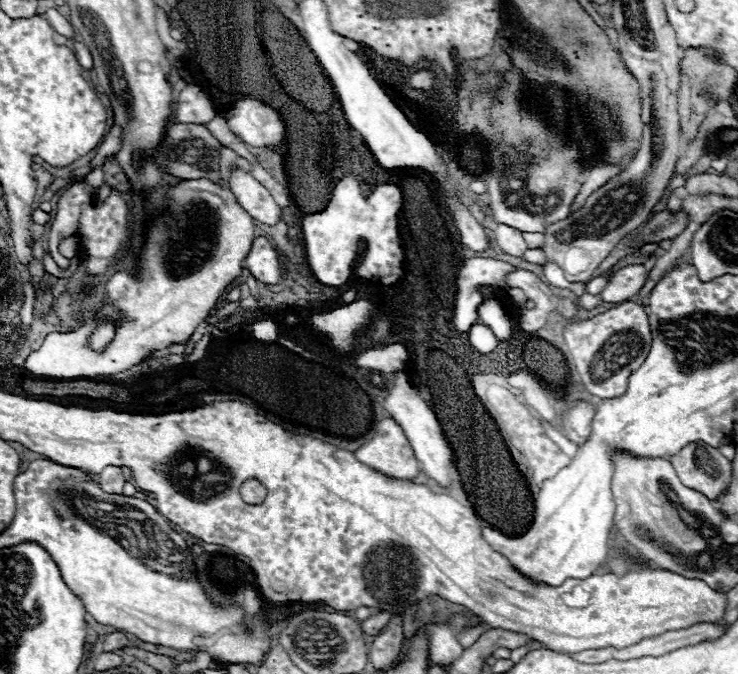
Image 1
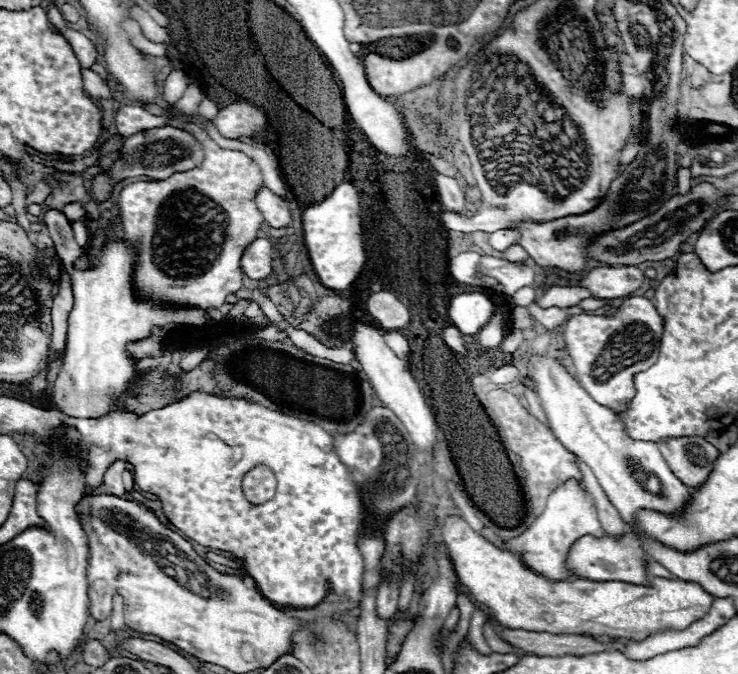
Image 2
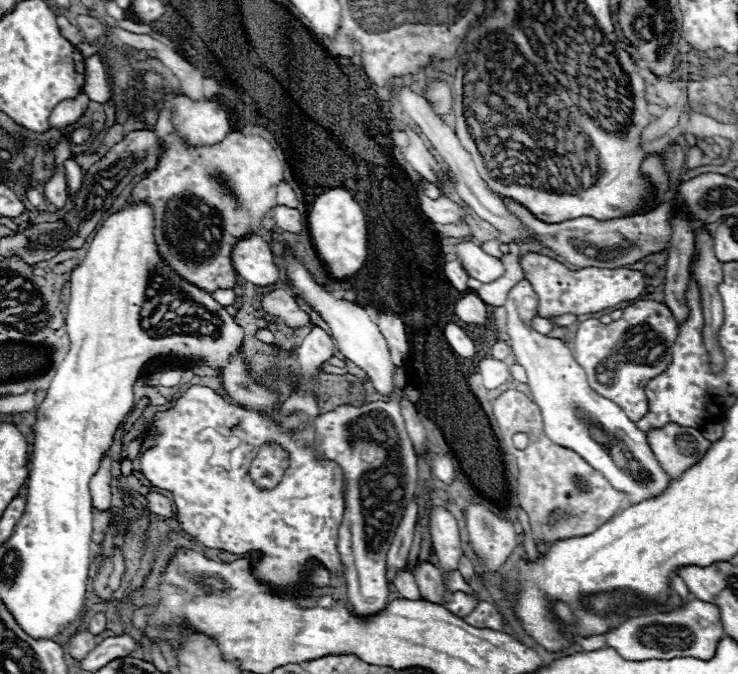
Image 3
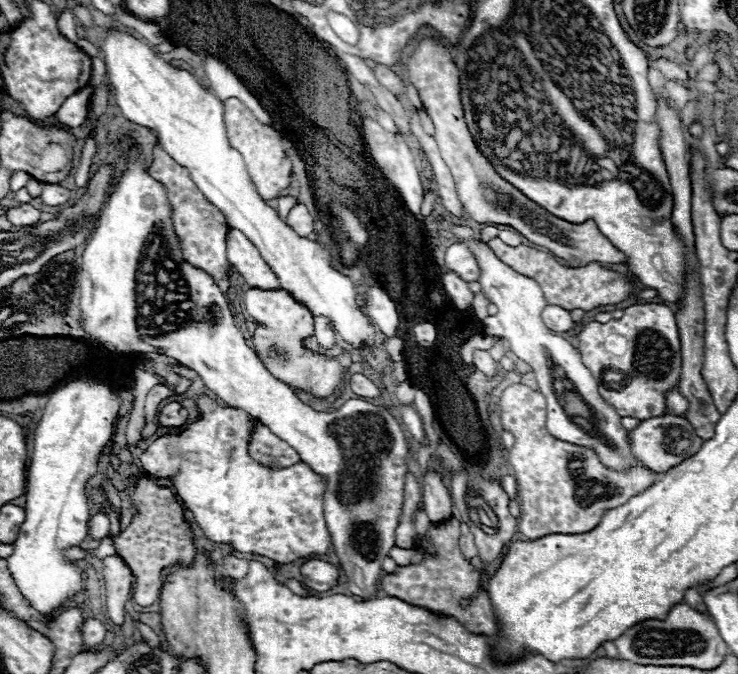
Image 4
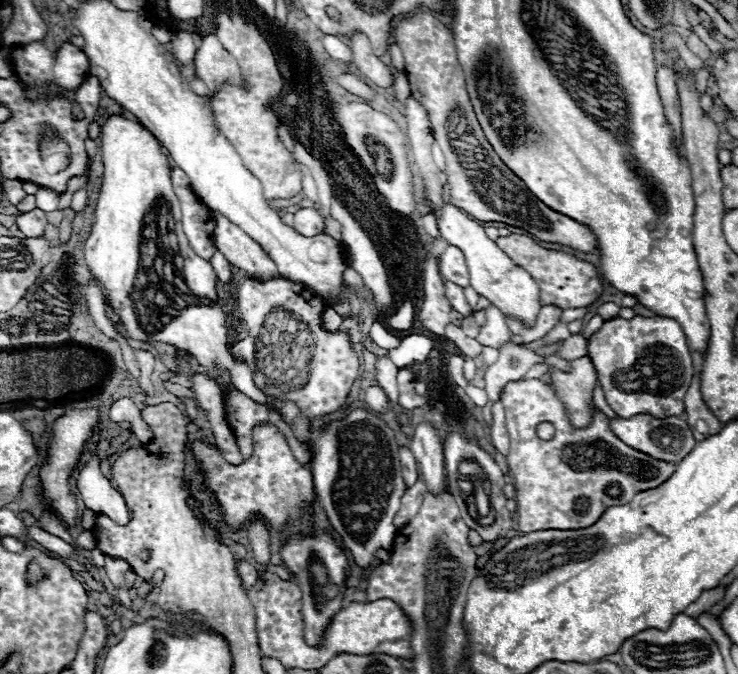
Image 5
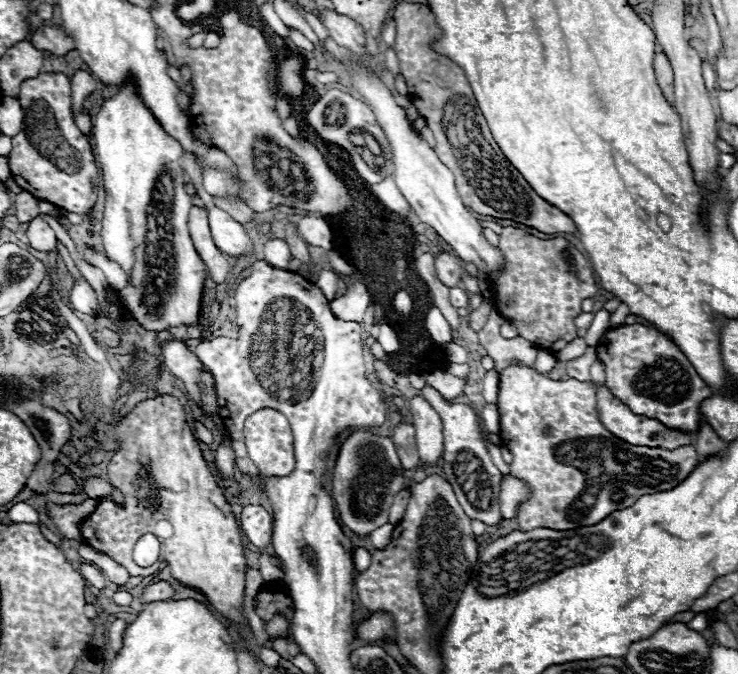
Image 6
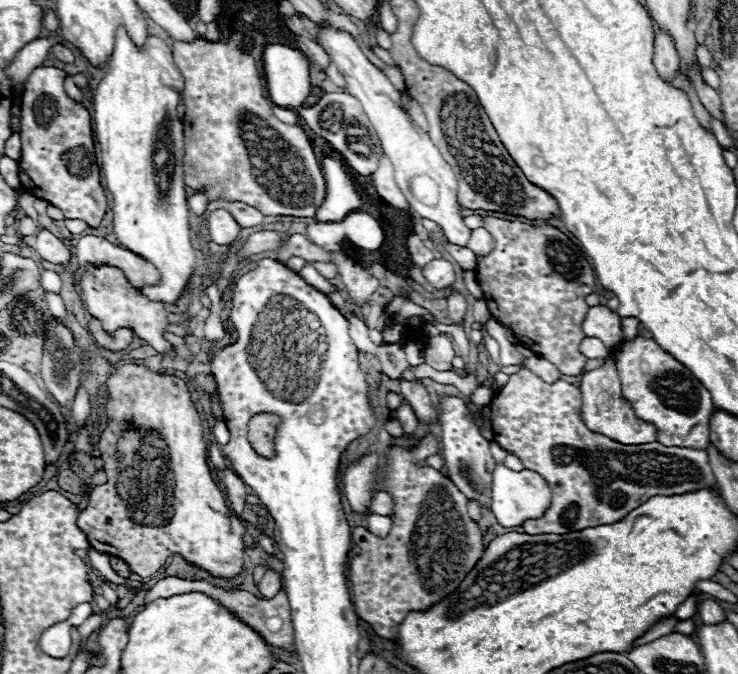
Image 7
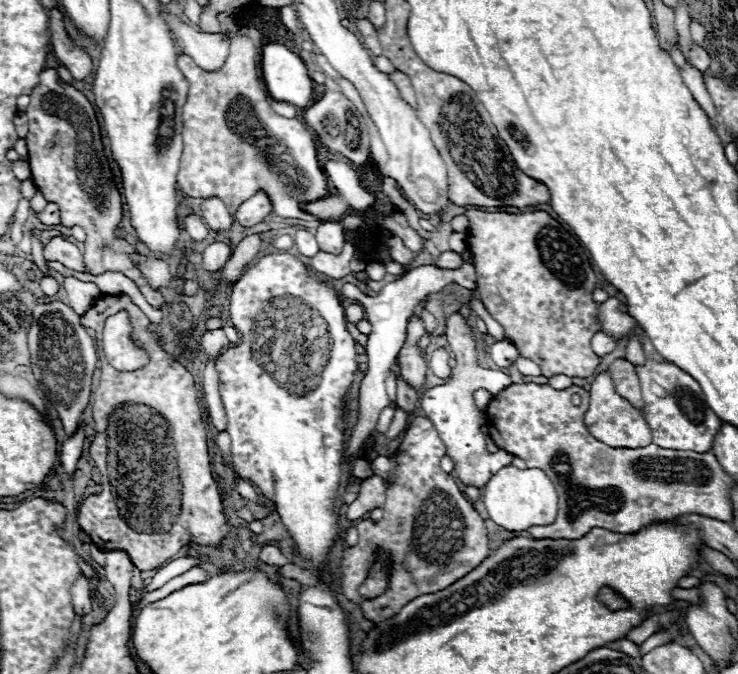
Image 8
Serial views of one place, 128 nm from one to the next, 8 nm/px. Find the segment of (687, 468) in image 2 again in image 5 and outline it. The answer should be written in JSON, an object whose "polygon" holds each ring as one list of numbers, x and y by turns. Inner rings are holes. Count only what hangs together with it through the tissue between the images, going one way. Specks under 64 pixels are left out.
{"polygon":[[642,414,642,416,628,418,628,420,624,420,624,418,614,420,614,422,610,422,610,428,630,448,634,448,638,452,644,452,644,454,648,454,656,460,664,460,664,462,680,462,696,446,696,440,692,436,692,430,690,430,688,422,678,418,678,416,670,416,670,418,660,420,660,418,652,418,648,414]]}

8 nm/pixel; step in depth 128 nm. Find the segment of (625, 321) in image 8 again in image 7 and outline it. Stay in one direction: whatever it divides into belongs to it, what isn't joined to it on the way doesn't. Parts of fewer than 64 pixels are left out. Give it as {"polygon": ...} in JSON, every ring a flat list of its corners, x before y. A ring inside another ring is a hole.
{"polygon":[[592,306,582,322,582,332,586,336,600,338,608,350,622,342,622,326,620,316,606,306]]}

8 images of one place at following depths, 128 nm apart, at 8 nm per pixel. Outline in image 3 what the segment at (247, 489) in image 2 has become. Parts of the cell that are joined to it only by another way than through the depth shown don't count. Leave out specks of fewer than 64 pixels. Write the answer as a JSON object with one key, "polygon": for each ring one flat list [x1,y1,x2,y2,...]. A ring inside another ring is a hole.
{"polygon":[[262,446,258,456,252,460,250,478,260,490,272,490,280,482,286,466,288,452,284,452,280,446]]}

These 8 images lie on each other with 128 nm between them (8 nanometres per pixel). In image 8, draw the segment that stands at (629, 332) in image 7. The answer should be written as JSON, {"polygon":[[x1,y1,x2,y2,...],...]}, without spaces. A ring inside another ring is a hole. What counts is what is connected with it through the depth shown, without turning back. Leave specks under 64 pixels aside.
{"polygon":[[638,334,628,336,628,342,626,342,626,360,632,362,632,364,642,364,644,362,644,350,642,350,642,344,638,340]]}

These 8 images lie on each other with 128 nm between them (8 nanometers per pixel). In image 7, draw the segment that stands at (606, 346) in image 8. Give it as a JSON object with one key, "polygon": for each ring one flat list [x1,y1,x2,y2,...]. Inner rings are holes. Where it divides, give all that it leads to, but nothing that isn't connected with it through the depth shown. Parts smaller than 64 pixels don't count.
{"polygon":[[584,338,580,342,580,354,584,354,586,358,606,358,608,350,602,344,602,340,594,340,594,338]]}

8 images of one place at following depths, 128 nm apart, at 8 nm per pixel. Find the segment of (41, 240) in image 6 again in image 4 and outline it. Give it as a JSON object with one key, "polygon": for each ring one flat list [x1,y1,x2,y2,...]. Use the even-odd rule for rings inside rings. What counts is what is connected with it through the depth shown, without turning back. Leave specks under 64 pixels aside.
{"polygon":[[22,204,22,206,14,206,6,210,6,218,14,224,14,226,34,226,40,220,40,210,32,208,30,204]]}

